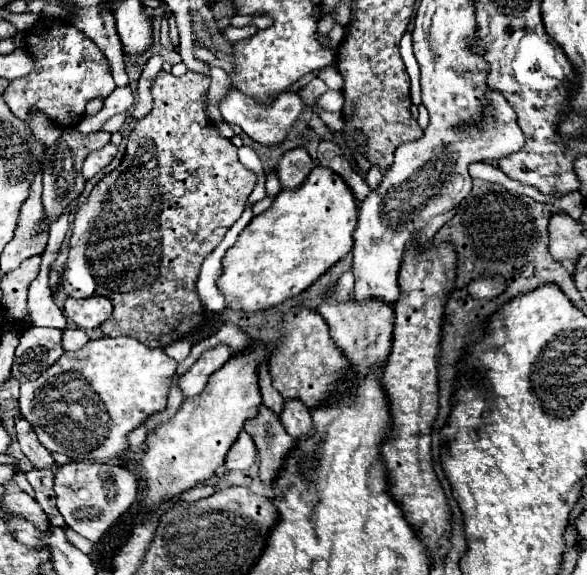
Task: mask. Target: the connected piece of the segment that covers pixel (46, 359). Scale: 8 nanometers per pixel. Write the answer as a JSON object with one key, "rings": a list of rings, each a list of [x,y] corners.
{"rings":[[[29,326],[23,330],[21,342],[15,352],[13,376],[19,382],[37,380],[59,356],[65,352],[61,346],[63,332],[57,328]]]}

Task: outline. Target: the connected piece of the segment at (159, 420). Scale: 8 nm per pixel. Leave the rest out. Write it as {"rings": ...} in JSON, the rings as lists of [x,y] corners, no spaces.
{"rings":[[[174,384],[170,386],[169,394],[167,397],[167,407],[164,412],[162,412],[160,415],[155,416],[151,418],[147,425],[148,425],[148,431],[154,430],[159,426],[159,424],[163,424],[163,422],[166,422],[169,420],[169,418],[172,418],[177,410],[179,409],[179,406],[182,404],[184,400],[183,394],[179,389],[178,384]]]}

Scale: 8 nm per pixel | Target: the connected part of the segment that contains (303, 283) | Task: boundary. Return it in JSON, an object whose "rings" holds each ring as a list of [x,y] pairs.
{"rings":[[[315,166],[307,180],[295,188],[295,192],[279,192],[273,206],[263,214],[255,216],[251,224],[239,234],[237,244],[227,250],[223,258],[225,272],[219,280],[219,288],[225,294],[227,308],[233,310],[265,310],[287,298],[297,296],[309,288],[327,268],[341,260],[353,248],[353,232],[359,222],[359,204],[349,188],[349,184],[329,168]]]}

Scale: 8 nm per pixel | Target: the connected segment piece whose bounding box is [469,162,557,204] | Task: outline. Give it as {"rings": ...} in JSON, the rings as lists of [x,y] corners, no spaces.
{"rings":[[[473,162],[473,164],[469,166],[469,174],[471,174],[473,178],[483,178],[483,180],[487,180],[487,182],[497,182],[497,184],[505,186],[509,192],[527,194],[527,196],[531,196],[531,198],[537,200],[537,202],[557,204],[557,198],[553,198],[553,196],[545,196],[545,194],[537,192],[535,188],[531,188],[531,186],[527,186],[527,184],[521,184],[521,182],[511,180],[501,168],[493,166],[493,164],[487,164],[487,162]]]}

